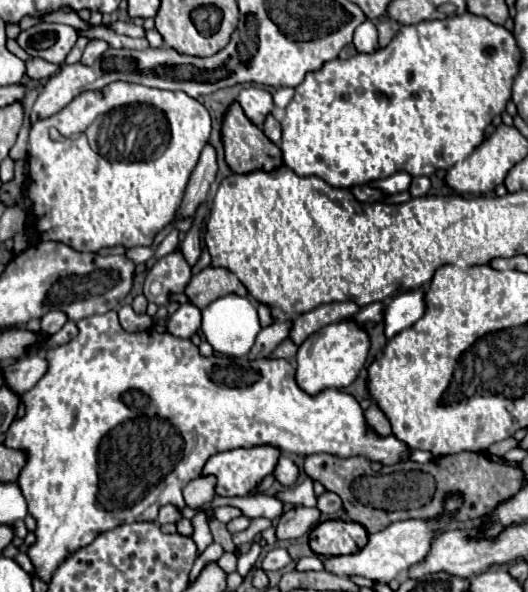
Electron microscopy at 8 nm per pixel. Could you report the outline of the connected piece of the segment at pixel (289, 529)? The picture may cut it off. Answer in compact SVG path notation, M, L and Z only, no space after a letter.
M293 507L291 511L281 515L281 521L275 529L275 535L279 541L283 539L297 539L313 529L313 525L319 521L321 511L309 509L309 507Z

